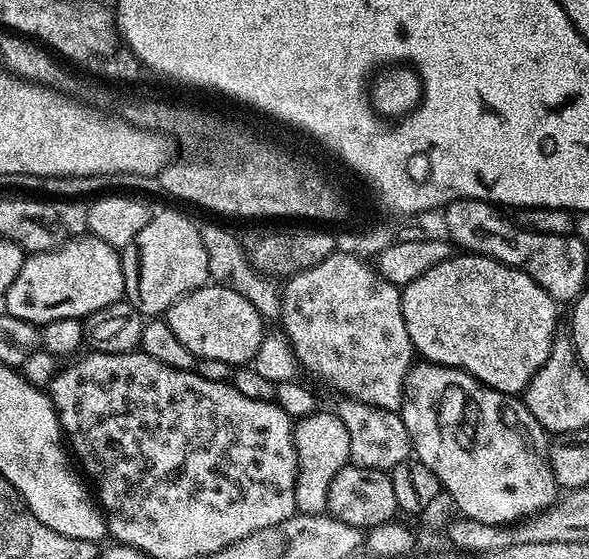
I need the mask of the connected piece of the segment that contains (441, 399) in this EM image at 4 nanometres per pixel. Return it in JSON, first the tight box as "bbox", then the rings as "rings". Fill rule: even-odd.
{"bbox":[401,360,561,526],"rings":[[[419,360],[412,365],[411,369],[407,372],[407,382],[403,386],[403,405],[401,407],[401,413],[403,416],[403,423],[405,424],[405,428],[409,432],[409,436],[411,437],[411,448],[414,454],[414,457],[419,460],[419,462],[429,468],[431,472],[433,472],[434,476],[436,476],[439,481],[440,487],[452,498],[454,502],[454,509],[458,511],[460,515],[464,518],[472,518],[473,520],[477,520],[482,522],[482,524],[489,525],[497,525],[497,526],[506,526],[508,524],[518,524],[536,514],[542,514],[544,510],[550,509],[551,506],[555,505],[557,499],[561,494],[561,487],[555,483],[555,477],[553,476],[553,468],[551,467],[551,460],[549,457],[549,434],[541,424],[538,423],[538,420],[534,418],[530,414],[529,408],[523,402],[522,397],[513,395],[513,394],[503,394],[500,390],[494,390],[493,388],[489,388],[483,382],[479,382],[475,377],[471,374],[466,374],[464,370],[458,370],[457,368],[453,368],[452,366],[439,366],[435,362],[429,362],[426,360]]]}

